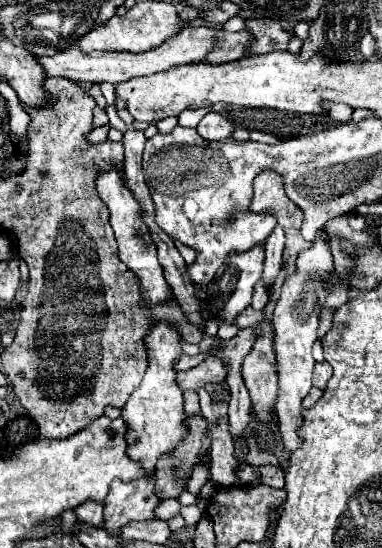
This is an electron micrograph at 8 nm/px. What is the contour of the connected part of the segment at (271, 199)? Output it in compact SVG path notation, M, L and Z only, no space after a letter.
M263 170L253 182L253 202L251 202L253 212L271 212L279 226L283 226L287 234L287 244L285 244L285 270L291 274L295 270L295 258L297 252L303 248L309 248L311 242L305 242L301 238L301 220L303 212L287 198L283 192L283 176L279 172Z

